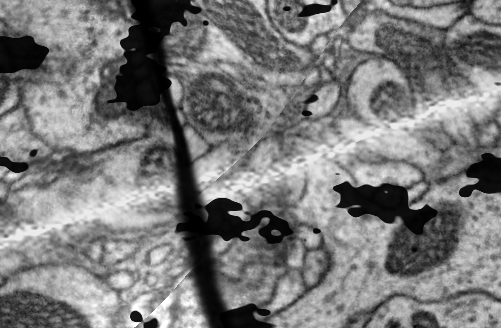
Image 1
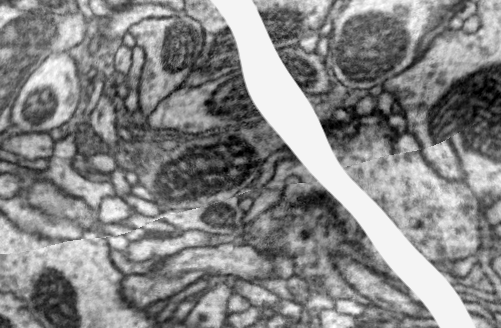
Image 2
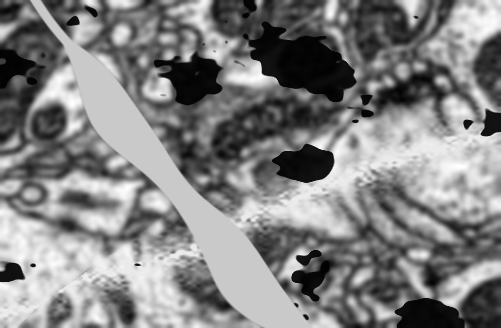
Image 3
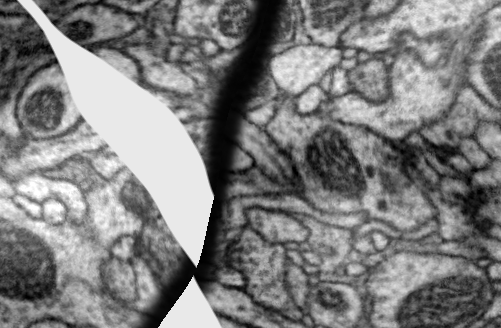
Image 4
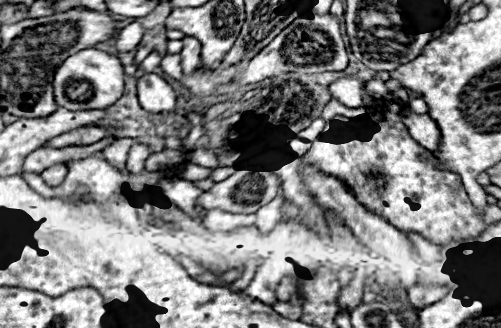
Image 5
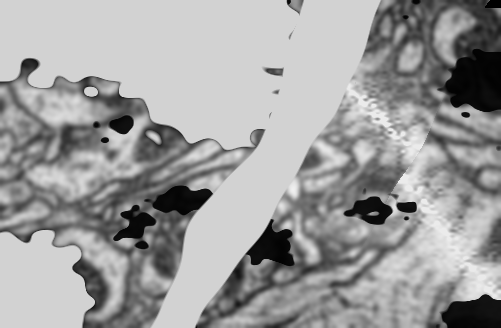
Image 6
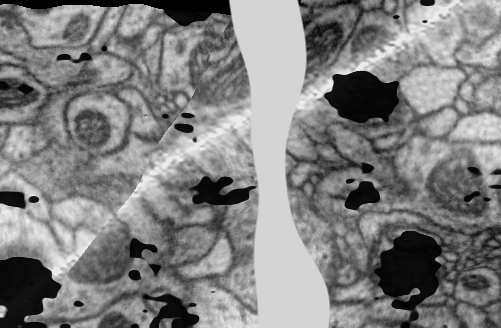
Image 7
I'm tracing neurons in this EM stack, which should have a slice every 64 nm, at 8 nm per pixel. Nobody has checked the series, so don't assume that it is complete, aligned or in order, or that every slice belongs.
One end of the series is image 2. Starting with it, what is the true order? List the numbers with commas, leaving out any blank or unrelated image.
2, 3, 5, 6, 1, 4, 7

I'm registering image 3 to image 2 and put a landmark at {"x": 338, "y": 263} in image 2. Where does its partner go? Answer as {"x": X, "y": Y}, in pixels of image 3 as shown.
{"x": 404, "y": 213}

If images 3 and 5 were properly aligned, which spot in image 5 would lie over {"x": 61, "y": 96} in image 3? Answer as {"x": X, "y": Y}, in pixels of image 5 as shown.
{"x": 85, "y": 73}

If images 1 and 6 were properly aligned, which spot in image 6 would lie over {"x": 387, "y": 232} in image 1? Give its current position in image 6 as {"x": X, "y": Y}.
{"x": 486, "y": 219}

